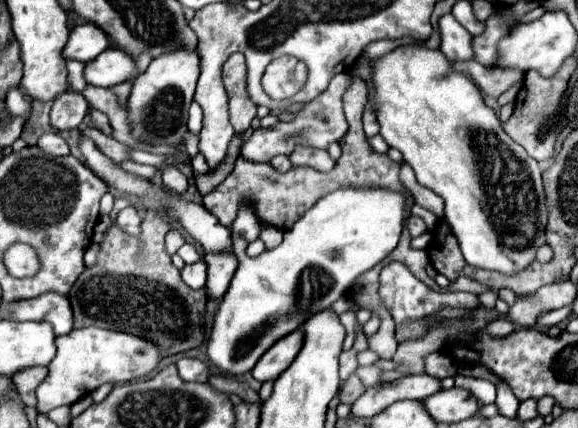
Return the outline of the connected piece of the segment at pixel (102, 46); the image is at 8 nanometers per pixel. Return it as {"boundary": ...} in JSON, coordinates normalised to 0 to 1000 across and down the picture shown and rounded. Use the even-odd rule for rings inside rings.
{"boundary":[[[152,51],[152,56],[128,61],[121,70],[121,89],[111,112],[111,136],[156,145],[187,112],[194,112],[190,84],[176,65],[170,65],[166,56]]]}

